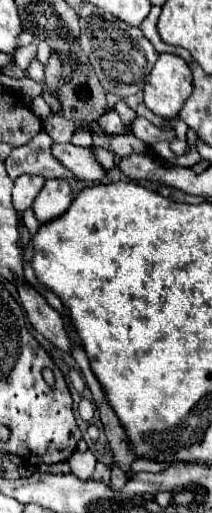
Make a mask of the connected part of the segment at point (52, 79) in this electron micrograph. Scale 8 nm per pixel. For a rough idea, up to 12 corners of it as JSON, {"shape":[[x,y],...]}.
{"shape":[[58,53],[50,55],[46,65],[46,85],[54,91],[62,73],[62,59]]}

